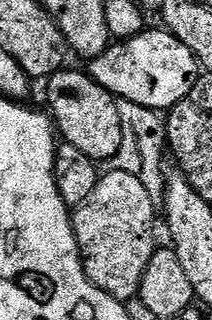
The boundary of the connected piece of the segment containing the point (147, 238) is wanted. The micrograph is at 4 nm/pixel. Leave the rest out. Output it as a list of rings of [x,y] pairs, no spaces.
[[[105,171],[92,196],[73,207],[72,221],[82,267],[92,284],[123,304],[138,296],[144,268],[152,260],[156,202],[136,175],[124,171]]]

